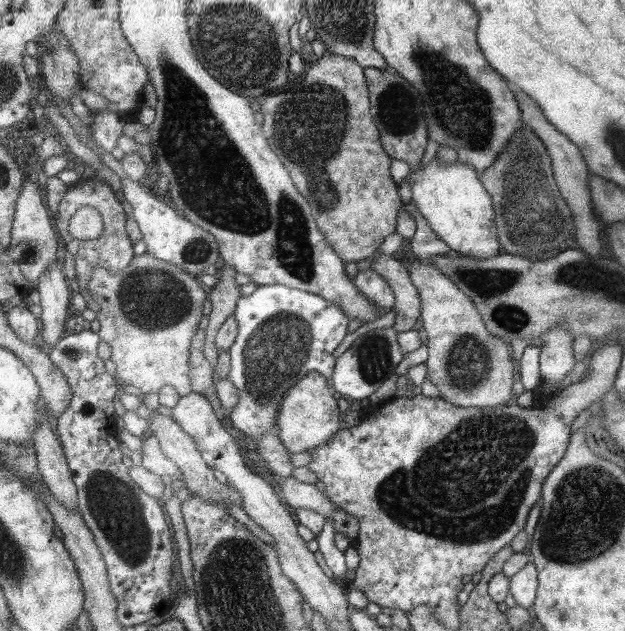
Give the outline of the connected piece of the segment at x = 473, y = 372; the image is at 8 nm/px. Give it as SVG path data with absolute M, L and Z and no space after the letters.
M409 258L411 282L420 293L421 326L427 336L425 378L438 388L439 398L458 407L500 406L510 398L514 384L514 364L508 346L488 332L472 300L456 284L428 261Z

